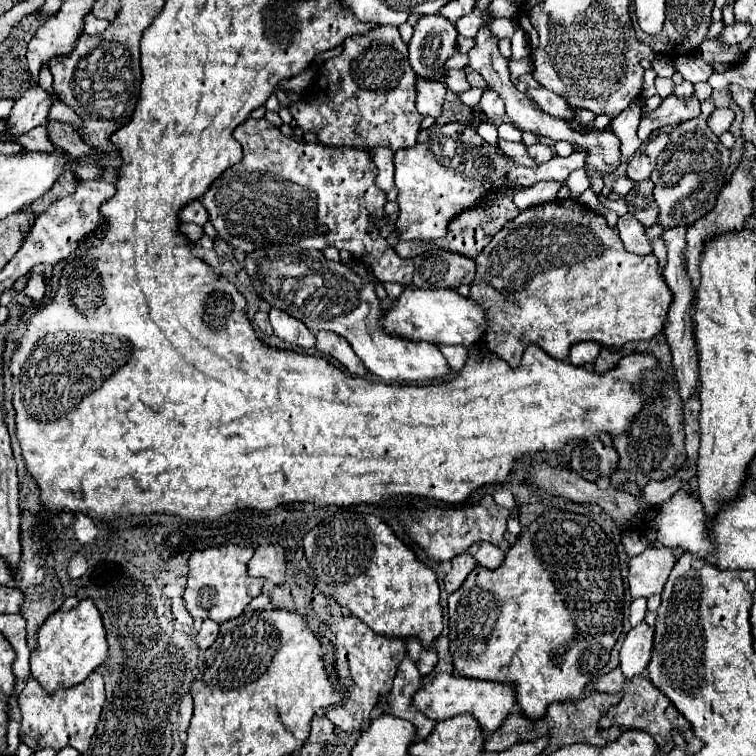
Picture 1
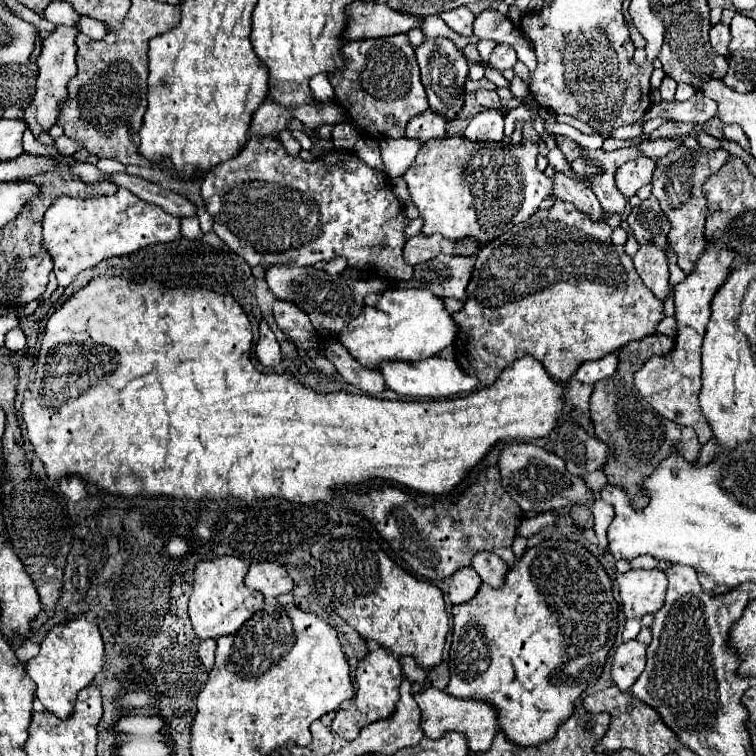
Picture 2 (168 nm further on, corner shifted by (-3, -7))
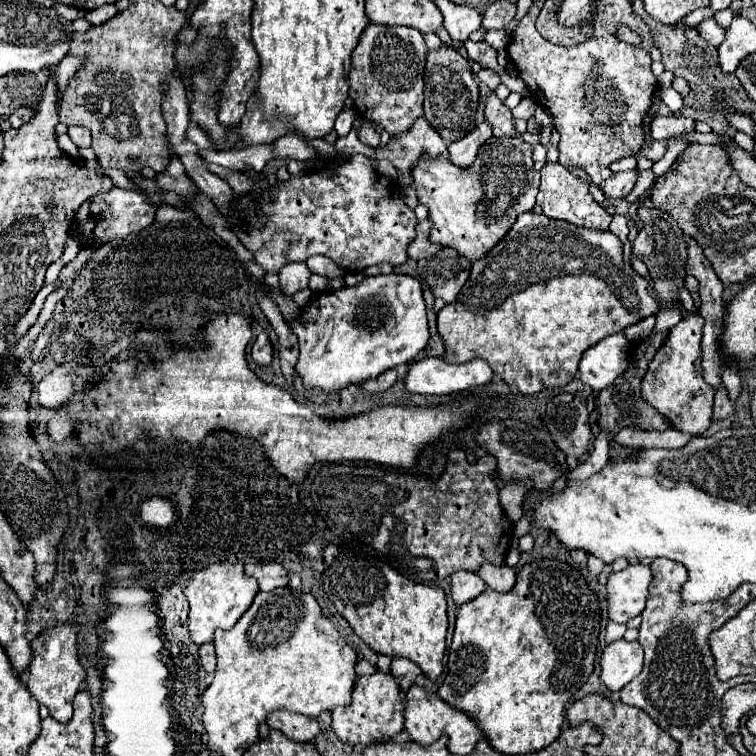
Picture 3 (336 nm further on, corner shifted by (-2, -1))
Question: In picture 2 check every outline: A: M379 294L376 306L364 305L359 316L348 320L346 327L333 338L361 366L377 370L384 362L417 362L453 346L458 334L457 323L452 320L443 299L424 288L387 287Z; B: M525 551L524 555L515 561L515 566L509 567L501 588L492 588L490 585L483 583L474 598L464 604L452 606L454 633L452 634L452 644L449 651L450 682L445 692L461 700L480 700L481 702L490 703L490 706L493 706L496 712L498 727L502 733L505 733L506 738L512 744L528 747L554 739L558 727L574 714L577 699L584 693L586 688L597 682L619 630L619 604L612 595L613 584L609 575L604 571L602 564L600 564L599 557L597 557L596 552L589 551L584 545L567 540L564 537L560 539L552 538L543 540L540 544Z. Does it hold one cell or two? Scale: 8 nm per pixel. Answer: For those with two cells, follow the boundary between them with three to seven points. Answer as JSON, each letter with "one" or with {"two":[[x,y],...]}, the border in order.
{"A":"one","B":"one"}

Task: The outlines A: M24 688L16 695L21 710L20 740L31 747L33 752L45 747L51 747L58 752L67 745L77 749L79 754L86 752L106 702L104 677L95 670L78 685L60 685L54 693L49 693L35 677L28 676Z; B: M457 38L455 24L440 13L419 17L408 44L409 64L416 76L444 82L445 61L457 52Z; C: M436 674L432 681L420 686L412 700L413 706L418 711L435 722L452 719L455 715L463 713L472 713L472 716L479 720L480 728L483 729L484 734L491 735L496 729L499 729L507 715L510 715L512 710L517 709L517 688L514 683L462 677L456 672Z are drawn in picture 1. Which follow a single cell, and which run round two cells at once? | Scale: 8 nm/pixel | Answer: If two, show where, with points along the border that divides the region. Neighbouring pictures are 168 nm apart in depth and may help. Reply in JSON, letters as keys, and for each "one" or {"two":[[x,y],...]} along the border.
{"A":"one","B":"one","C":"one"}

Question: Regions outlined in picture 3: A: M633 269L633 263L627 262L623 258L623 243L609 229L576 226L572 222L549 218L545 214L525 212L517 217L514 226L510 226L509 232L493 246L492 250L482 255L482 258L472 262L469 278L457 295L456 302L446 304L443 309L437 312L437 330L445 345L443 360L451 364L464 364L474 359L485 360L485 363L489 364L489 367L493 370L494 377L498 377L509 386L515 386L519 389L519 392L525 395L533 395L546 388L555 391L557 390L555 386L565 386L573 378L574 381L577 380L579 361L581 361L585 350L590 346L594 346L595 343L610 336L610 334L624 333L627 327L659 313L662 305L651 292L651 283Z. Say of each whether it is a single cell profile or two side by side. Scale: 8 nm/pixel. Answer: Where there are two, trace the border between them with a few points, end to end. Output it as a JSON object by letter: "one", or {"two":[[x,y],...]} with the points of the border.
{"A":"one"}

